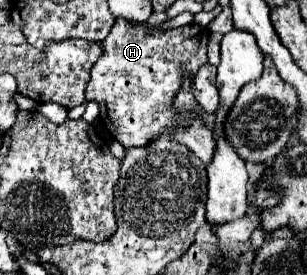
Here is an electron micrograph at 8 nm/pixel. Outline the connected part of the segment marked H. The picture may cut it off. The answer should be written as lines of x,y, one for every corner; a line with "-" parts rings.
116,19
110,35
102,41
104,53
96,61
96,65
90,71
90,81
86,87
86,101
98,101
100,103
100,121
106,125
110,135
118,139
124,147
134,145
148,145
156,137
162,135
162,131
172,123
174,109
172,99
178,93
182,85
182,71
190,71
192,75
208,61
206,59
206,43
208,43
208,29
200,27
196,23
170,29
164,33
152,33
148,35
148,25
134,25
130,27
128,19

